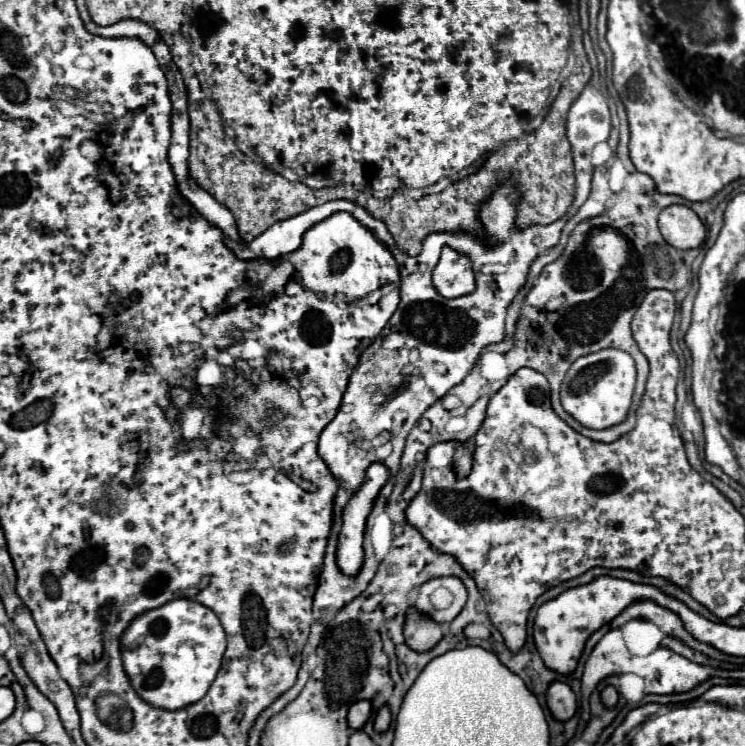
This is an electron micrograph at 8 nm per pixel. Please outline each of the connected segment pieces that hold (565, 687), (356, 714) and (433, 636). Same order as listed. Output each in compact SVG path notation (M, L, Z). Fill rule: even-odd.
M555 680L549 690L547 690L547 708L551 710L551 714L565 722L569 720L573 714L575 714L575 708L577 708L577 700L575 700L575 694L573 690L569 688L569 684L565 682L559 682Z
M359 700L359 702L351 704L349 716L347 716L349 728L353 728L353 730L363 728L363 724L369 720L369 714L371 714L371 704L367 700Z
M411 606L405 612L403 636L405 636L405 644L409 648L413 648L417 652L427 652L443 638L443 630L441 630L439 622L435 622L427 614L421 614L415 606Z

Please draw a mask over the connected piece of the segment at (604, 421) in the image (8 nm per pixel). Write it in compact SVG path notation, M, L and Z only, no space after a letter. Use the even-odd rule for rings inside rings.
M605 348L577 358L561 386L561 406L581 426L605 430L625 422L635 390L635 360L617 348Z

